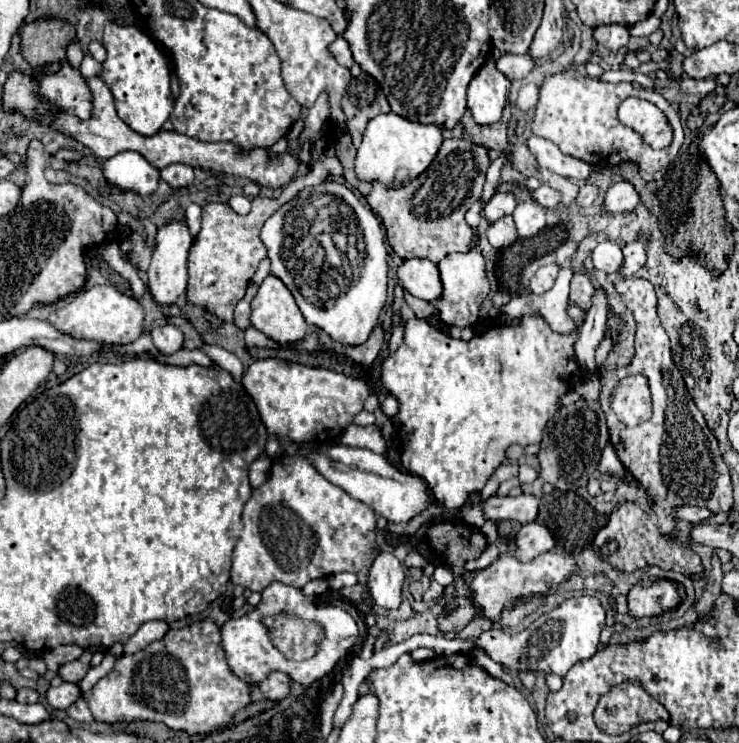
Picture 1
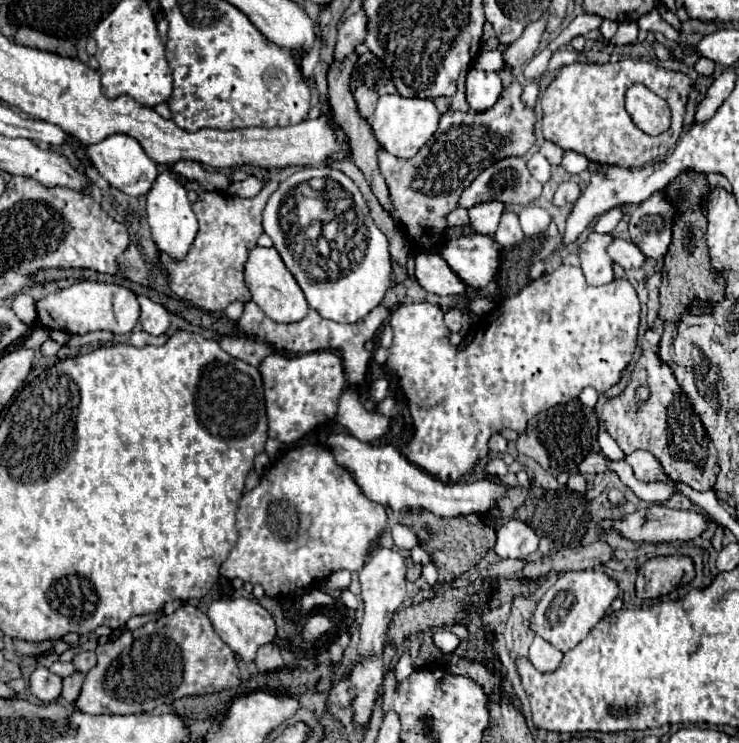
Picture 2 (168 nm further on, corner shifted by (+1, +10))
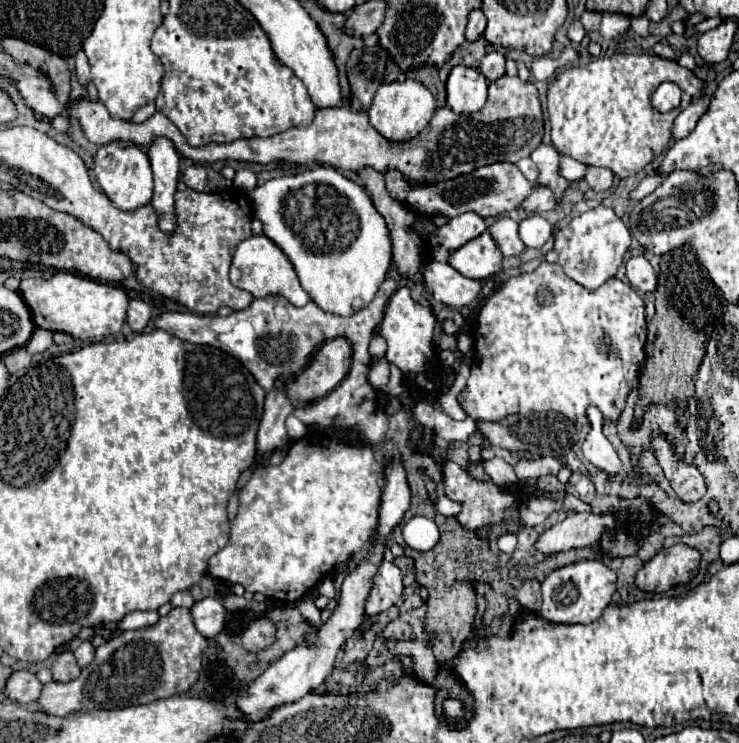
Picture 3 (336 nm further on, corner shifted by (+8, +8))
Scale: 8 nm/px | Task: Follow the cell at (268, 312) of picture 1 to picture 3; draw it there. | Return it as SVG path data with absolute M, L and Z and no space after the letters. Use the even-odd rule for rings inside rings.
M250 235L236 247L230 267L230 281L238 289L250 291L254 297L282 295L296 307L304 307L310 301L310 297L306 295L298 281L294 265L290 263L290 259L286 259L286 253L272 239L266 239L266 235Z

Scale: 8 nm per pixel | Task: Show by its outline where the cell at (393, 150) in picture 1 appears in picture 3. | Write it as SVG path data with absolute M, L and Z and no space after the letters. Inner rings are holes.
M404 79L404 81L382 83L374 95L368 115L370 115L372 127L380 135L384 135L390 141L404 141L404 139L414 139L424 127L428 127L428 121L434 109L436 109L434 97L428 91L428 87L414 79Z

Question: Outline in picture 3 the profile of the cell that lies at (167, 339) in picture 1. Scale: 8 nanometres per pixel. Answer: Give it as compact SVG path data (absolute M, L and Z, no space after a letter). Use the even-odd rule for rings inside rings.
M132 299L132 301L130 301L130 307L128 307L128 315L126 315L128 327L130 327L132 331L140 333L140 331L144 331L144 327L150 323L150 319L152 319L152 309L150 309L144 301Z

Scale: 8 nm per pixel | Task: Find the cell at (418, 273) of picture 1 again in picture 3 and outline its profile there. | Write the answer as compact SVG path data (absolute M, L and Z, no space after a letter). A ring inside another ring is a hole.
M432 261L424 267L422 275L424 275L424 283L430 289L430 293L434 295L434 299L438 299L440 303L444 303L452 309L470 305L482 291L482 281L460 275L448 263Z

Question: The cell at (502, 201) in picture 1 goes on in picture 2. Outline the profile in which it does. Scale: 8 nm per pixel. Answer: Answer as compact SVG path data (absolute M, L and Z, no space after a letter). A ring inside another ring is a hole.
M487 201L481 205L473 205L469 209L469 217L471 217L471 225L473 225L475 233L493 235L499 225L503 209L505 209L505 205L501 201Z

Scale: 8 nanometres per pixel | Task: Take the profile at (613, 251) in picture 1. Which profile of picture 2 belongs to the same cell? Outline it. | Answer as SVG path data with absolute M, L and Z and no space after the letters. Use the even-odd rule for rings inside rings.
M615 237L609 243L609 257L617 265L621 265L623 269L637 269L645 261L645 255L631 241L625 241L625 239L619 239L619 237Z

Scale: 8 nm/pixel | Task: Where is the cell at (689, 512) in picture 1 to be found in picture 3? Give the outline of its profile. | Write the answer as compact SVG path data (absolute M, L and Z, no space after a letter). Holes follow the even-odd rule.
M554 457L518 459L514 463L514 473L518 479L540 479L542 475L556 475L560 469L562 469L562 463Z

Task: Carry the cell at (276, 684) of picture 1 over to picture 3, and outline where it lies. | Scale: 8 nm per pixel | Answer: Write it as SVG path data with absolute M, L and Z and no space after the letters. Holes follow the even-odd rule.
M260 617L260 619L256 619L256 621L244 631L244 635L242 635L242 645L244 645L248 651L256 653L256 651L268 647L268 645L274 641L274 635L276 635L274 623L272 623L270 619L262 619L262 617Z

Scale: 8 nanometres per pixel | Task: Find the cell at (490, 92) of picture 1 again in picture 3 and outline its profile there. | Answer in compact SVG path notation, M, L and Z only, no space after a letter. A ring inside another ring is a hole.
M452 67L446 81L446 105L454 113L476 113L488 99L488 81L472 67Z

